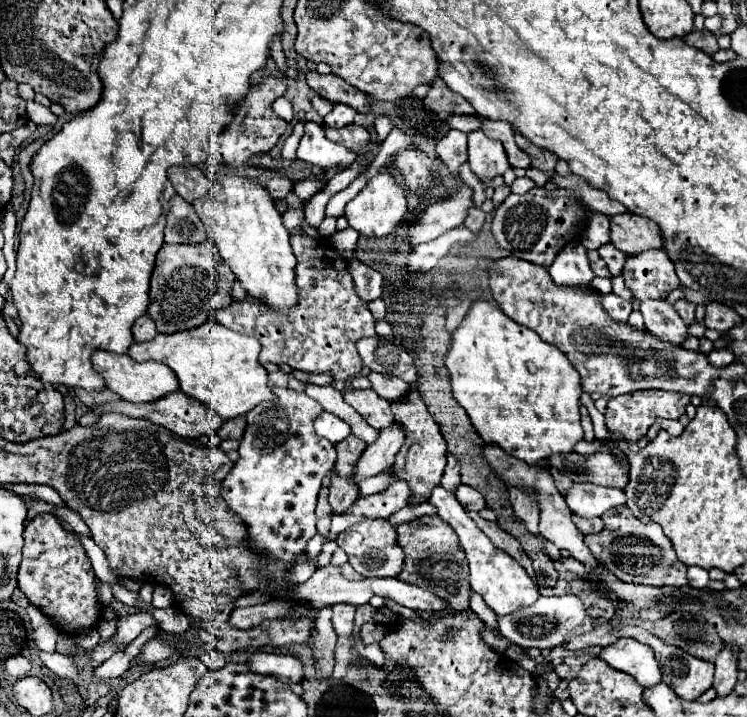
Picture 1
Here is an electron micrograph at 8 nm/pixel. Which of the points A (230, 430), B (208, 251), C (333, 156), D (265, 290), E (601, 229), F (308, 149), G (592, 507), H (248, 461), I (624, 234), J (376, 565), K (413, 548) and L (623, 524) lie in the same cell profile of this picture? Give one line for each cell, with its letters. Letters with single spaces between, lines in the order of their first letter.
A
B
C F
D
E
G
H
I
J
K
L

